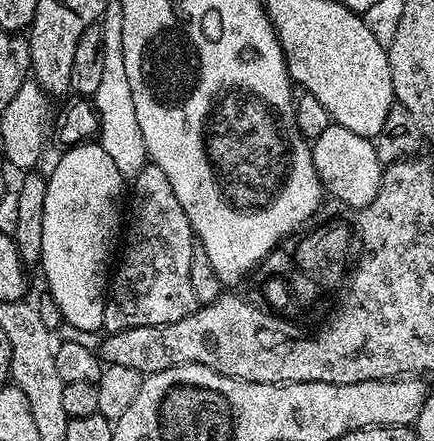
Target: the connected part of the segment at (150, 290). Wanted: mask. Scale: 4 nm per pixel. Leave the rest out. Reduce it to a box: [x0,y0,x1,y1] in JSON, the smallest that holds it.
[103,164,198,334]

